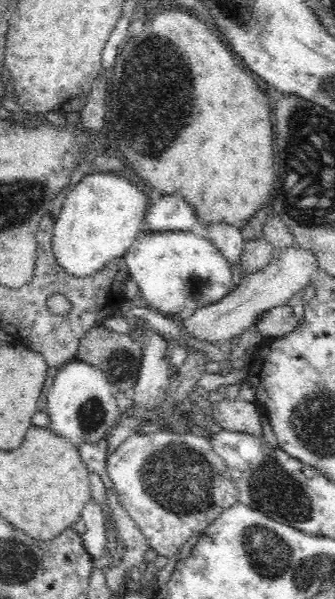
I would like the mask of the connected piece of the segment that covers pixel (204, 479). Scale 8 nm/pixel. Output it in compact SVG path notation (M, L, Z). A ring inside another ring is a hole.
M167 429L131 436L107 455L106 469L114 483L117 500L143 532L149 548L152 547L157 555L164 555L167 559L176 555L196 533L204 533L223 511L239 502L238 487L227 473L225 462L215 453L212 443L205 436L178 434Z

